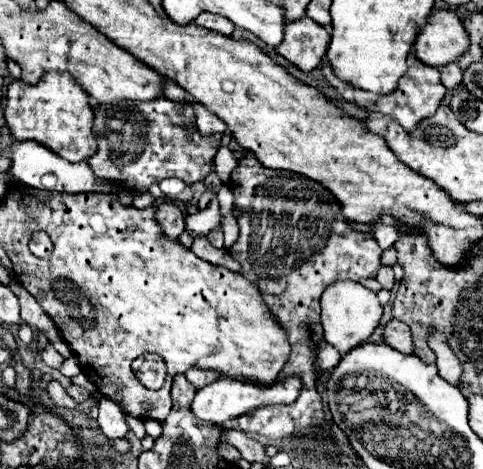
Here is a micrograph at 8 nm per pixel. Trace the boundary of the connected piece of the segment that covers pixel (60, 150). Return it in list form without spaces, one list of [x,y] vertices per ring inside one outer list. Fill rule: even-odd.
[[[46,73],[36,85],[24,85],[22,79],[8,85],[6,103],[6,125],[16,139],[32,139],[70,163],[78,163],[96,153],[96,137],[92,131],[94,109],[90,105],[88,93],[68,77],[68,73]]]

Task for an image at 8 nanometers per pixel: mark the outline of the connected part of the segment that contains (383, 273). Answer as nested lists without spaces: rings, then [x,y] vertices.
[[[382,267],[382,269],[378,271],[376,279],[380,281],[383,289],[391,291],[394,286],[394,271],[392,271],[392,267]]]

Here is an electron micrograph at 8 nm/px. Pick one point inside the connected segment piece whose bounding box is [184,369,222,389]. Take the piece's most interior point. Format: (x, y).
(198, 378)

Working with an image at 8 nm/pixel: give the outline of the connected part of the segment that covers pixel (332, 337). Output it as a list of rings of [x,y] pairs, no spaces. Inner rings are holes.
[[[338,281],[338,283],[332,283],[322,295],[324,337],[340,355],[366,343],[368,337],[378,327],[380,317],[382,317],[382,305],[378,303],[378,297],[360,283]]]

